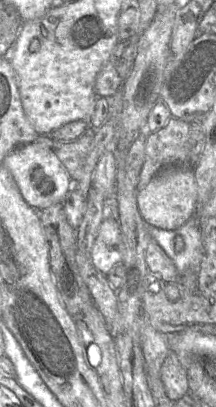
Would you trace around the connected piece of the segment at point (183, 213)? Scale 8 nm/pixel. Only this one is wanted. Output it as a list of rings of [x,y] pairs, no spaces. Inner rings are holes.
[[[191,167],[159,169],[142,190],[137,190],[139,212],[148,224],[164,230],[176,230],[195,216],[197,184]]]

